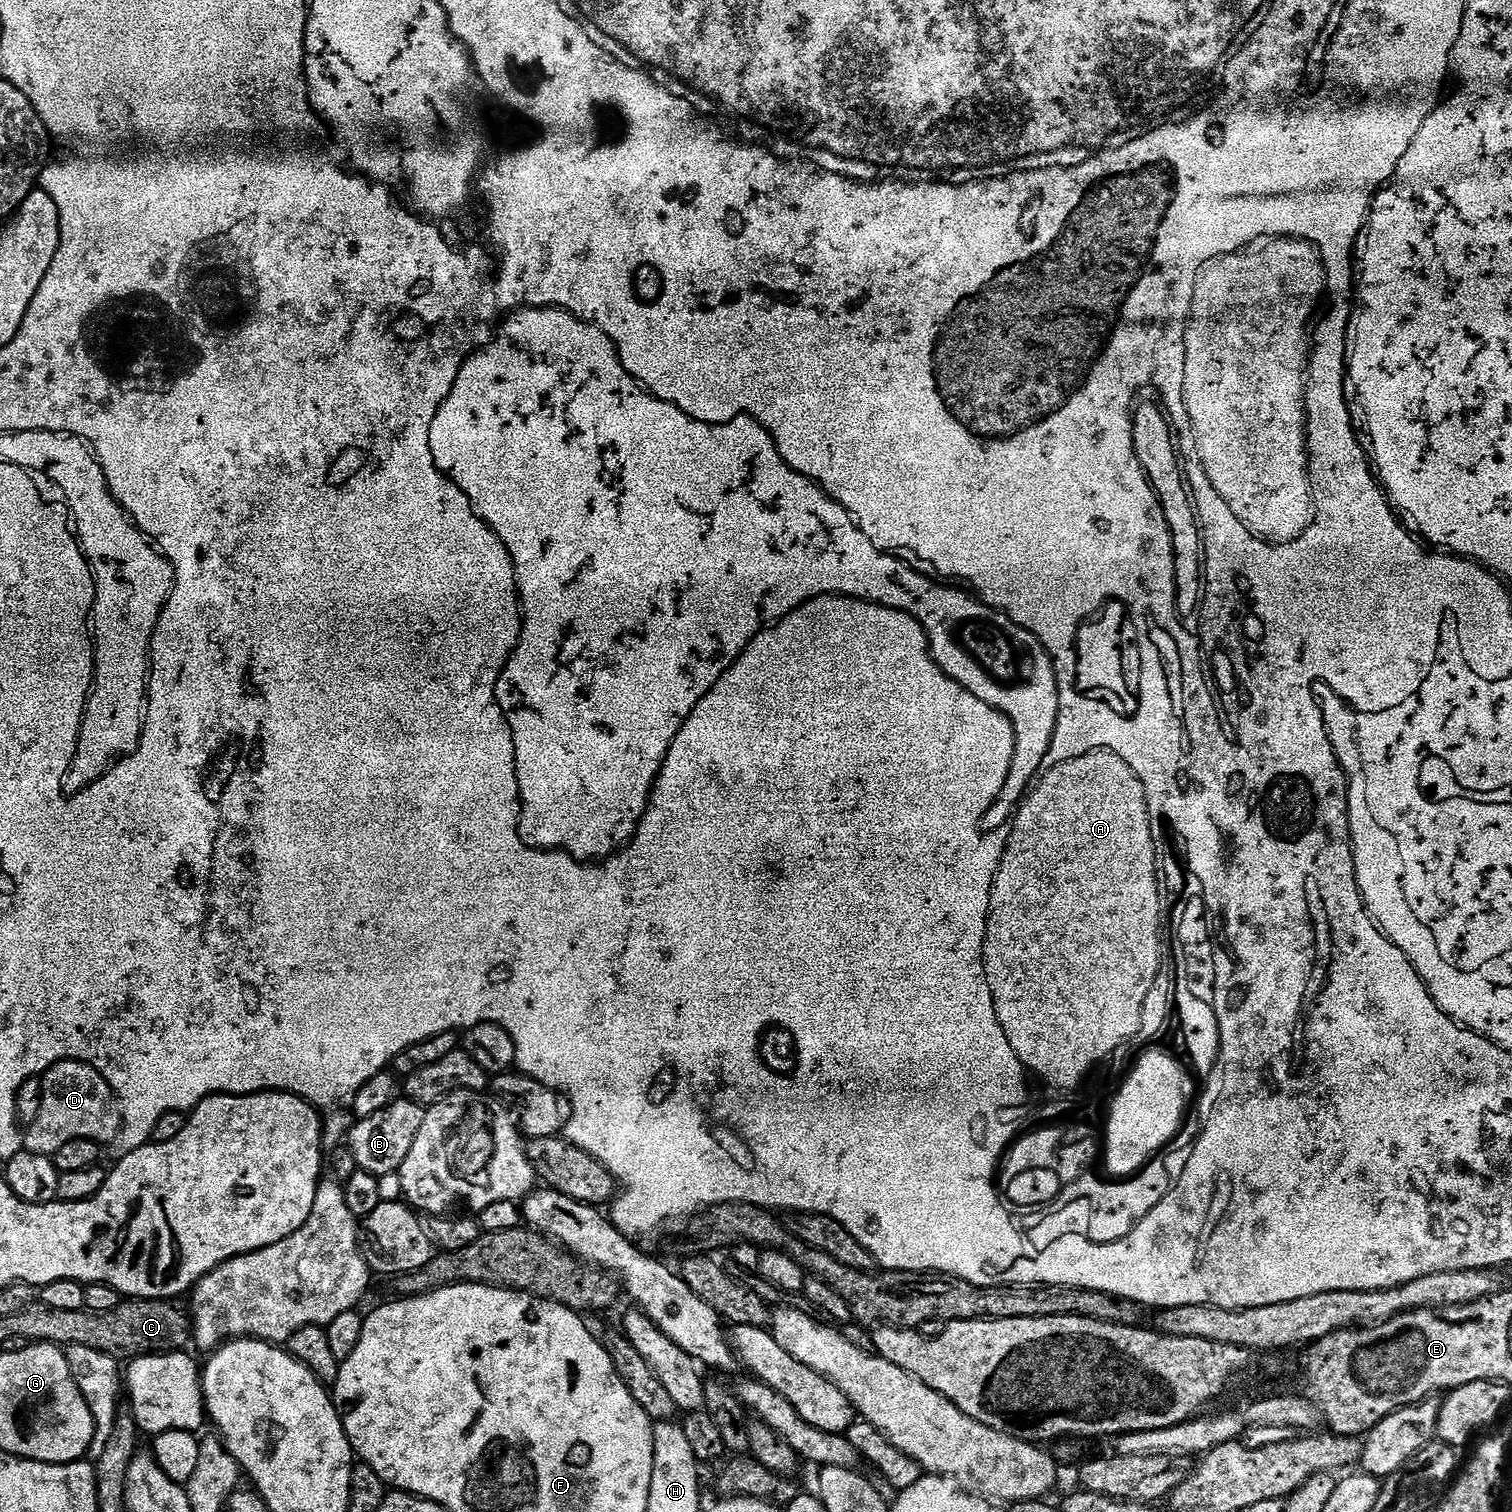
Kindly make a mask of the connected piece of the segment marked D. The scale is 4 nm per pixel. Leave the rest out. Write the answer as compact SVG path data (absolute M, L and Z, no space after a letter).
M63 1060L43 1073L38 1118L27 1125L25 1132L28 1133L25 1136L23 1133L22 1144L27 1151L51 1157L55 1157L66 1142L78 1138L115 1141L120 1135L120 1101L94 1066L81 1060Z

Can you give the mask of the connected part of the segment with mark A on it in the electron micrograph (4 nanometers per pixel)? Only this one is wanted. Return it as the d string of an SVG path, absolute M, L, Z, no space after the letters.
M1103 750L1087 752L1073 760L1049 767L1035 781L1031 791L1019 801L1015 812L1012 837L1007 837L1000 872L992 887L988 907L988 933L984 939L986 991L994 998L992 1009L996 1012L1002 1030L1007 1030L1011 1036L1011 1043L1015 1045L1020 1059L1031 1064L1041 1078L1058 1084L1072 1084L1079 1080L1087 1060L1099 1058L1116 1043L1114 1032L1122 1034L1145 1023L1144 1003L1160 972L1160 884L1156 881L1158 857L1152 837L1154 817L1148 813L1144 787L1134 770L1130 770L1128 763L1118 754Z

